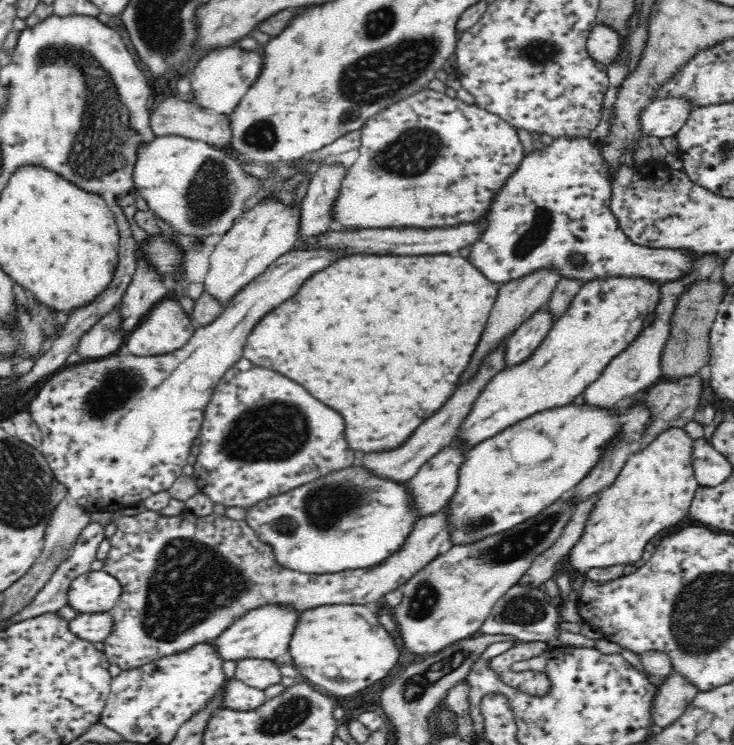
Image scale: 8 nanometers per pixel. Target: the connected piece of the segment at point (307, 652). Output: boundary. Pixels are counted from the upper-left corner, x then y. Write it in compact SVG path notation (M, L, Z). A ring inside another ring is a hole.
M333 604L299 614L285 658L301 674L334 698L353 696L388 676L400 658L400 648L367 605Z

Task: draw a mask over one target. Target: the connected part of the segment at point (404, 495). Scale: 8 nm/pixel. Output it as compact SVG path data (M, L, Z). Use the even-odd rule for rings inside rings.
M352 465L342 470L332 470L330 475L302 484L289 492L260 500L258 504L246 508L245 521L256 536L270 546L284 568L306 574L332 574L368 568L398 552L416 521L422 517L411 491L410 481L396 483L376 475L365 466Z

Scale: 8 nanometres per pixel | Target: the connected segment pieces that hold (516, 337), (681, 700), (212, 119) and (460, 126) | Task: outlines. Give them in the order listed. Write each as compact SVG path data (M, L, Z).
M546 305L524 320L506 339L506 365L512 367L527 360L542 344L554 324L553 314Z
M674 671L658 681L651 710L653 724L660 728L669 727L686 712L687 706L699 692L697 686L679 672Z
M170 96L164 102L155 104L151 109L150 122L155 136L179 134L193 140L204 140L212 146L228 149L233 135L231 120L228 118L229 116L222 116L220 113L200 107L195 101L186 102L182 96L176 96L176 98Z
M429 88L371 116L360 131L360 156L342 179L333 208L336 227L436 228L474 222L488 212L495 196L527 155L517 130L508 121L476 104L466 105L458 97L450 98Z

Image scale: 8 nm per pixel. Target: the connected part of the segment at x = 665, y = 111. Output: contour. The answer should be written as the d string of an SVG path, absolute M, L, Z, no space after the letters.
M683 96L656 99L643 110L641 127L648 137L674 137L696 107L698 106Z

